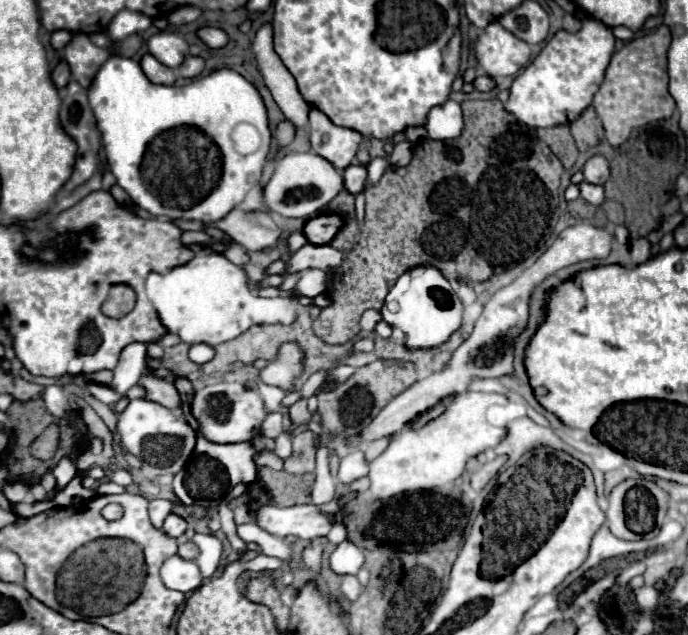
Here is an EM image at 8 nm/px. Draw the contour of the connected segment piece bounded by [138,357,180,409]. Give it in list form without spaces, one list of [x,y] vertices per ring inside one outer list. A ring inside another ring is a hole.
[[[148,357],[146,359],[146,371],[144,371],[138,385],[146,389],[144,399],[160,403],[168,409],[176,409],[176,407],[180,407],[180,395],[178,395],[174,383],[162,379],[162,377],[156,377],[156,373],[154,373],[154,369],[158,369],[160,363],[162,363],[162,359],[150,359]]]

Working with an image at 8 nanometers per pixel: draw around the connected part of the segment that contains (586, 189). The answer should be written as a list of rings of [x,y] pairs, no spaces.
[[[582,181],[582,183],[578,183],[578,189],[580,189],[580,195],[592,205],[600,205],[604,201],[602,185],[586,185],[586,181]]]

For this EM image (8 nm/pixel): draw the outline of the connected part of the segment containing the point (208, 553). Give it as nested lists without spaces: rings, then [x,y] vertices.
[[[204,535],[204,565],[200,565],[202,575],[212,577],[222,555],[222,543],[214,535]]]

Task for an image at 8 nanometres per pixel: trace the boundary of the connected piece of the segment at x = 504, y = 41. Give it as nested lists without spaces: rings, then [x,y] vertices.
[[[498,21],[490,23],[476,41],[476,59],[490,77],[516,75],[530,61],[530,45],[502,29]]]

